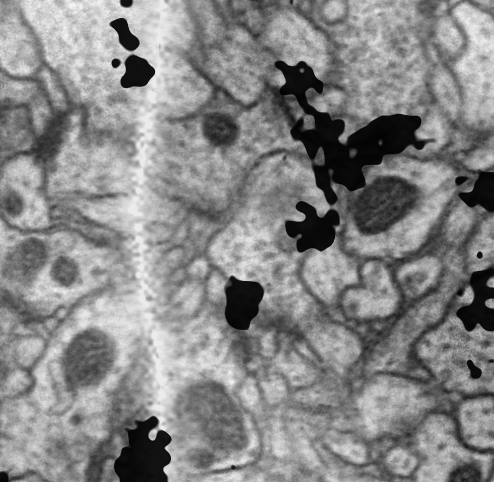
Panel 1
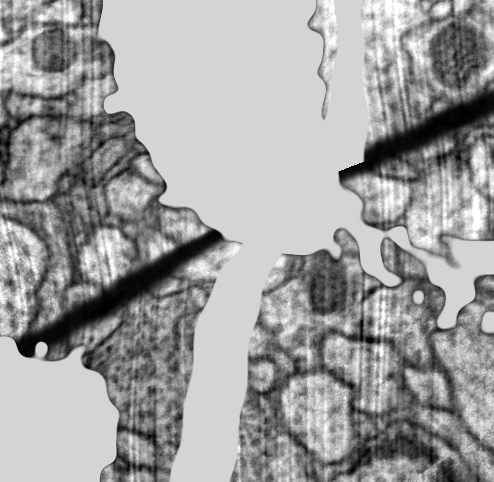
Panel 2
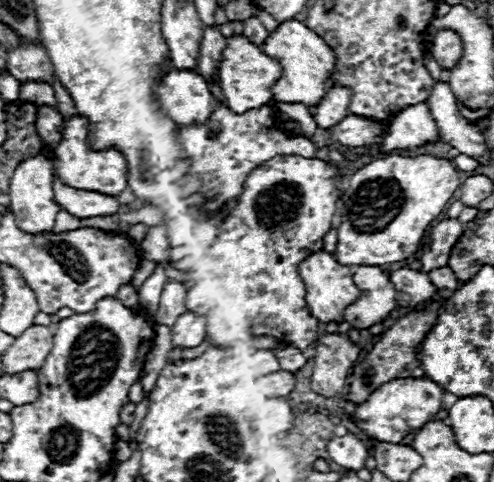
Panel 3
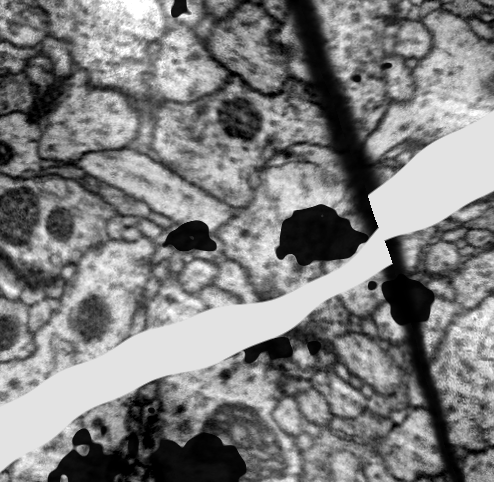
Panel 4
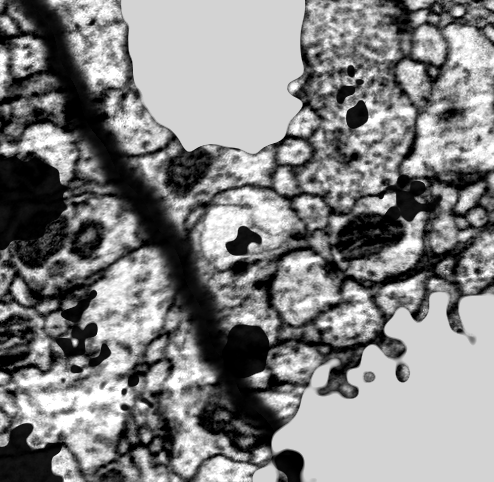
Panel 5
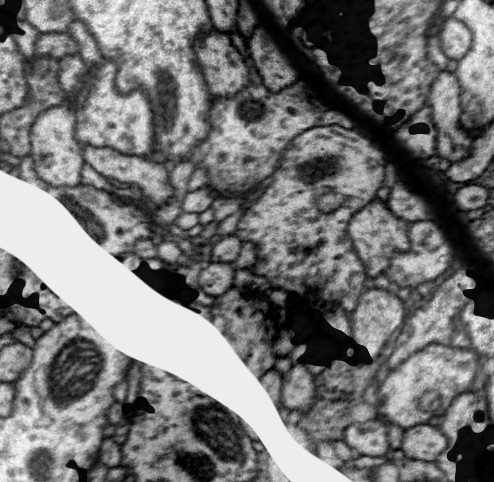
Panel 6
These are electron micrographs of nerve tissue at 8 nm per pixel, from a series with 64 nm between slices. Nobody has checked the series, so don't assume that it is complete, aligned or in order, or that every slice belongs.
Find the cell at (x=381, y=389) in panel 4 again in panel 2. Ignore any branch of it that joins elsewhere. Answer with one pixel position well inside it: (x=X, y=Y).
(x=129, y=194)

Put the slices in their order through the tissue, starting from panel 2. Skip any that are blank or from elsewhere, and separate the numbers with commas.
2, 5, 4, 1, 6, 3

